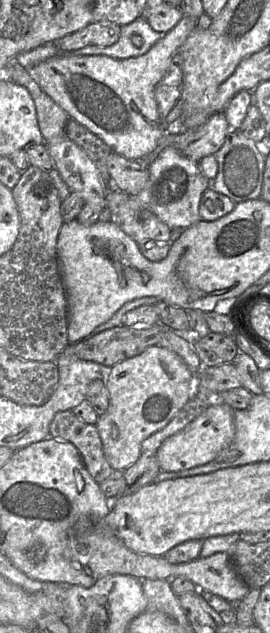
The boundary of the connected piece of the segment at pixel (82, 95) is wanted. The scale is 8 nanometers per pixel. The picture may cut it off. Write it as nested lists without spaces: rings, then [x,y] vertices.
[[[184,16],[144,55],[115,59],[104,55],[54,57],[37,64],[32,73],[40,88],[69,118],[86,127],[111,150],[134,161],[144,159],[167,132],[157,108],[154,89],[173,56],[197,28],[197,19]]]

